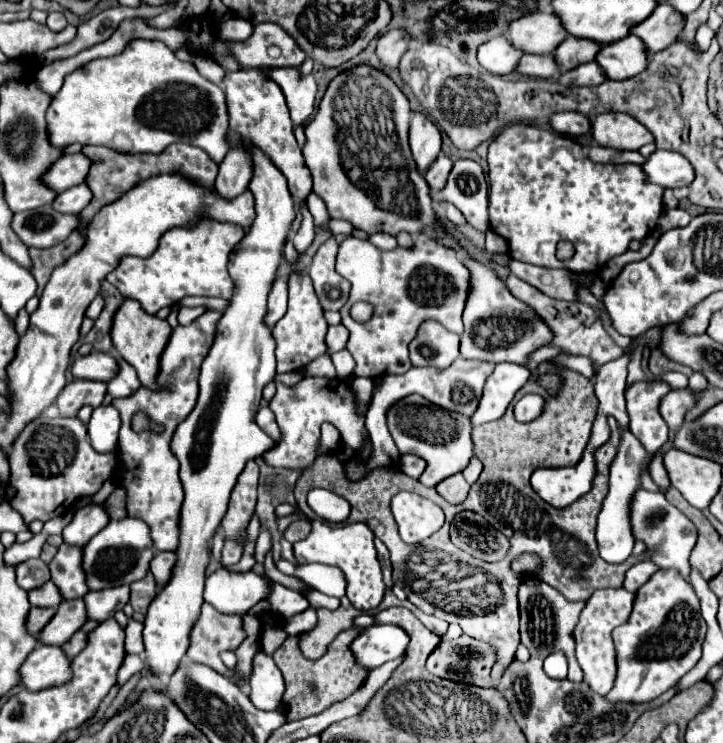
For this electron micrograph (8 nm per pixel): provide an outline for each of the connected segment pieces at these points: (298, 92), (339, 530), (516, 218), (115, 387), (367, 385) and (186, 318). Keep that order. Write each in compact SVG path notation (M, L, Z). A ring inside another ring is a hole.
M263 68L263 70L283 90L287 106L291 110L293 124L295 126L305 124L315 110L317 84L313 74L303 76L299 68Z
M316 519L313 522L311 534L305 540L297 542L293 548L295 548L295 558L299 564L321 562L321 564L331 564L331 566L341 568L347 578L347 598L357 610L367 612L371 608L377 608L385 594L385 582L383 582L381 566L377 560L374 539L373 532L363 522L331 526L327 522Z
M511 124L503 128L503 132L493 138L489 144L489 226L495 234L503 236L509 244L509 254L515 260L523 260L527 264L535 266L545 266L545 268L571 268L571 272L597 272L601 266L605 266L613 256L619 256L627 250L631 240L643 240L657 224L657 218L663 212L663 188L659 184L653 184L647 180L643 168L639 164L597 164L589 160L589 156L583 152L583 146L577 140L571 140L567 136L561 136L553 130L545 130L539 126L529 126L529 124ZM559 240L569 240L575 246L575 256L567 262L559 262L555 256L555 248Z
M119 360L119 366L121 366L121 372L113 380L109 380L107 386L109 386L109 394L113 398L127 398L127 396L135 394L135 390L141 388L141 382L131 364L127 364L125 360Z
M353 378L353 392L357 396L359 414L365 415L371 403L373 380L369 380L369 378Z
M181 308L179 310L179 324L191 324L199 314L203 314L207 308Z

